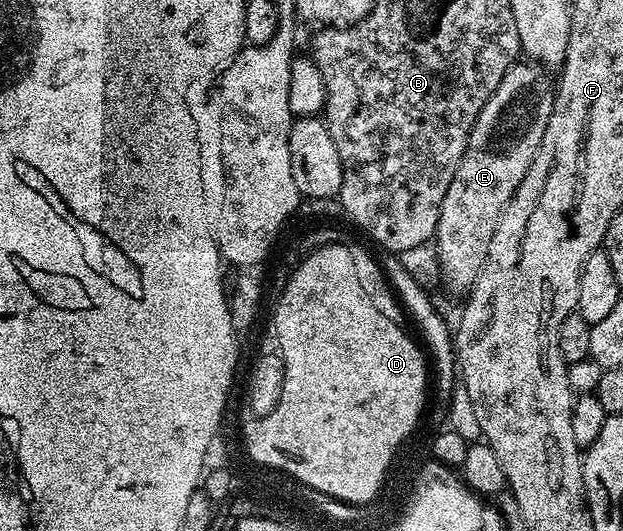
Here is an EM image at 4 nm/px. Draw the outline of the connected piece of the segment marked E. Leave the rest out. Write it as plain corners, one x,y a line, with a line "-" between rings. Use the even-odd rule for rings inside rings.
517,61
507,70
505,77
501,77
501,85
497,85
493,97
485,101
469,133
461,165
457,165
453,181
449,181
449,193
445,193
445,201
441,201
441,213
433,240
443,283
451,291
466,293
475,284
475,278
481,273
481,265
489,253
489,241
493,241
501,213
521,185
525,173
529,173
529,165
545,137
545,125
549,125
549,117
555,104
553,79
547,75
550,75
548,68
534,61

